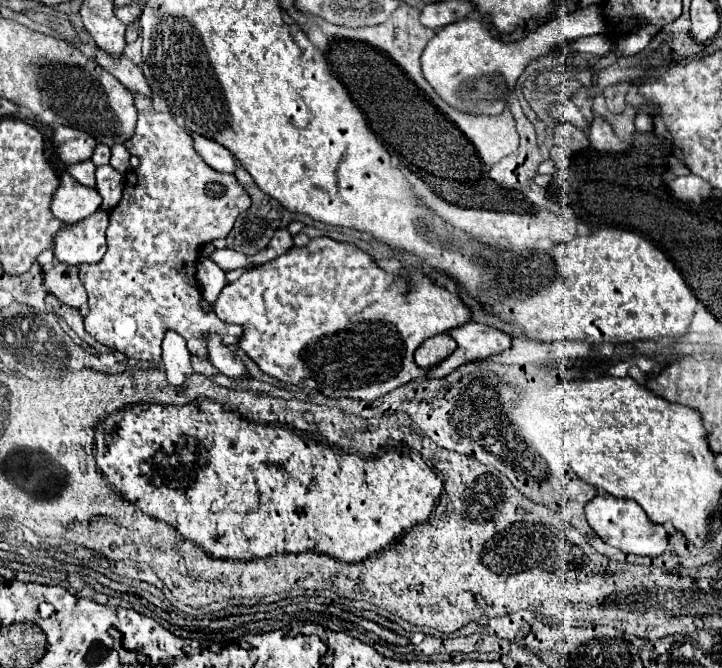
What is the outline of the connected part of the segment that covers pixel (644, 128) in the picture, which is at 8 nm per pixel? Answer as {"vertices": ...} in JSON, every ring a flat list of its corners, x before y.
{"vertices":[[638,110,636,118,634,118,634,126,638,132,648,132,648,130,652,130,652,118,646,112]]}

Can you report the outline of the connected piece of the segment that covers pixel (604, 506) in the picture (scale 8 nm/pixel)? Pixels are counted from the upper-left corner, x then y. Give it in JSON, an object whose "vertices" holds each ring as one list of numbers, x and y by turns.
{"vertices":[[606,492,596,494,588,506,586,506,586,520,592,526,592,530,610,546,626,552,626,554,638,554,638,556,660,556,664,554,668,546,668,532,662,524,652,522,646,512,634,502,626,498,614,498]]}

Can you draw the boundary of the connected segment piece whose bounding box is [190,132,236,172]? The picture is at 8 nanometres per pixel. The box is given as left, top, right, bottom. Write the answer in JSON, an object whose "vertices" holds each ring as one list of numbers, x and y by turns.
{"vertices":[[194,132,190,136,194,142,194,150,204,158,204,162,208,162,218,172,234,172,234,168,236,168,234,156,222,144,212,142,210,138,204,138]]}

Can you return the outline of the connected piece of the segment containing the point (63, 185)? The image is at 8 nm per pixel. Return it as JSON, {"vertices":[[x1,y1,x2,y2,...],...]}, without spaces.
{"vertices":[[66,172,60,176,60,188,52,200,52,214,68,226,92,216,102,204,102,196,96,188,82,186]]}

